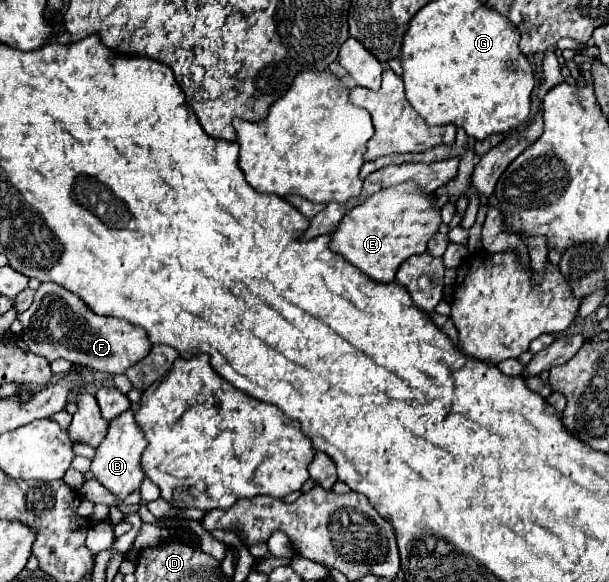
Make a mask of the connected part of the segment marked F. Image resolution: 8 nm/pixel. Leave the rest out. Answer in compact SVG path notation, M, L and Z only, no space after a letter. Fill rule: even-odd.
M41 283L31 307L23 311L19 319L23 323L23 341L29 351L45 357L47 361L63 357L79 367L117 375L141 361L151 349L147 333L141 327L123 319L95 315L75 293L59 287L57 283ZM73 339L81 341L81 347L73 345Z

